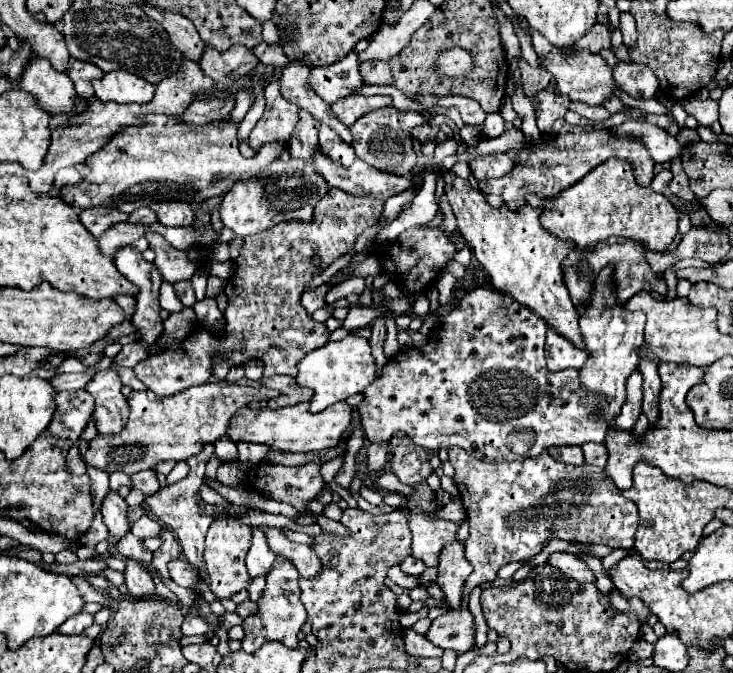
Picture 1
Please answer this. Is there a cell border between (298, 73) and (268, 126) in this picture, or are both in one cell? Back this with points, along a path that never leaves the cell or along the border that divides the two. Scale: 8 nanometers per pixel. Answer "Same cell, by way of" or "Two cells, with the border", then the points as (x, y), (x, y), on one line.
Two cells, with the border (277, 82), (280, 87), (281, 93), (289, 101), (292, 101), (297, 107), (300, 107), (301, 110)

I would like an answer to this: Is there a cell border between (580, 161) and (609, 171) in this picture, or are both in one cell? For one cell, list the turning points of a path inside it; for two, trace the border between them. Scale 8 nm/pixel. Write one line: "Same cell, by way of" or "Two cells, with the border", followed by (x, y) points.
Two cells, with the border (571, 187), (576, 182), (582, 180), (588, 172), (594, 170), (596, 166), (612, 158), (627, 160), (632, 167), (636, 180)

